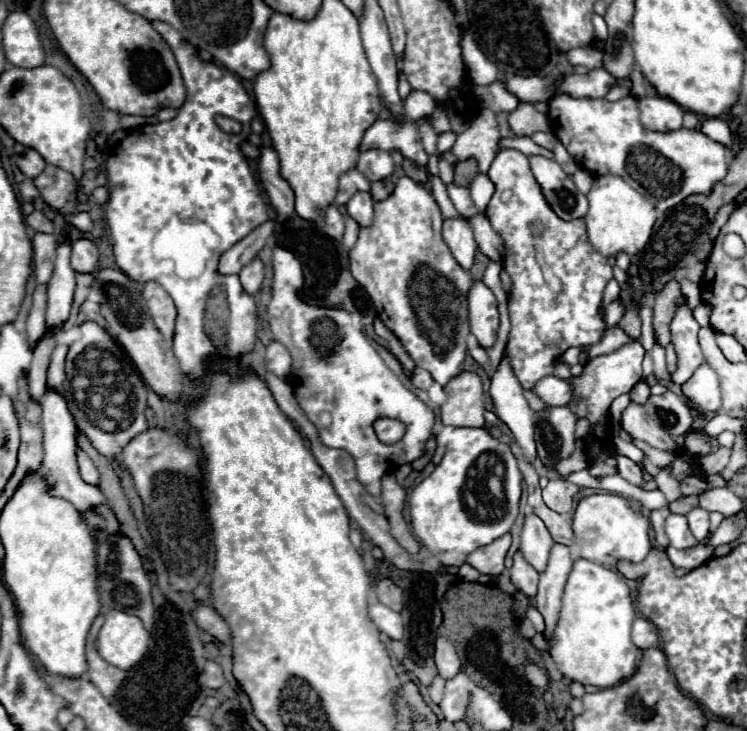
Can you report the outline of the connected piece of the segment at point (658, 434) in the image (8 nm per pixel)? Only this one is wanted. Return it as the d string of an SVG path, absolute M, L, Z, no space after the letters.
M632 402L624 410L622 428L634 440L642 440L642 442L650 444L652 448L658 448L658 450L670 452L670 454L682 454L682 446L676 444L674 438L660 424L654 424L654 420L650 420L650 416L646 416L646 408L640 404Z

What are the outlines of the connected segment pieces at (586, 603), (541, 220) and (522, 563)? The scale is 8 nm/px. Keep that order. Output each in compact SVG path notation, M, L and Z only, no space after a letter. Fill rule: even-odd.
M576 560L568 576L558 624L548 640L548 652L564 678L598 688L610 688L618 680L634 674L638 648L630 640L630 628L636 618L630 590L622 576L590 560Z
M504 148L490 166L490 178L496 184L496 192L494 200L490 200L488 204L486 216L492 228L502 236L506 244L504 268L512 278L510 304L508 304L512 328L506 346L506 358L516 378L520 380L522 388L530 390L540 378L550 376L554 372L556 362L568 348L590 346L602 338L606 322L600 310L602 310L604 288L612 278L612 266L608 264L608 258L590 248L586 240L586 224L582 218L562 220L556 216L556 212L546 202L542 188L530 170L528 158L522 152Z
M516 552L514 556L514 566L510 568L510 576L512 576L512 584L516 586L516 590L524 592L528 598L536 596L540 574L522 558L520 552Z

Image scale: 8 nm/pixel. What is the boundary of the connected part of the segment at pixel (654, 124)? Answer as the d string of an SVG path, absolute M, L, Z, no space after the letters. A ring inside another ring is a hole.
M640 98L640 124L646 130L676 130L682 128L682 110L670 98Z

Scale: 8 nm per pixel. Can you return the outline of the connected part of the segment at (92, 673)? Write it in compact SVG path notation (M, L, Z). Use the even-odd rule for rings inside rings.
M98 616L90 628L88 634L88 642L86 642L86 658L88 658L88 678L92 680L92 684L106 696L112 698L116 694L116 690L120 688L126 672L108 664L106 660L102 660L102 656L96 650L96 638L98 632L104 624L104 616Z

